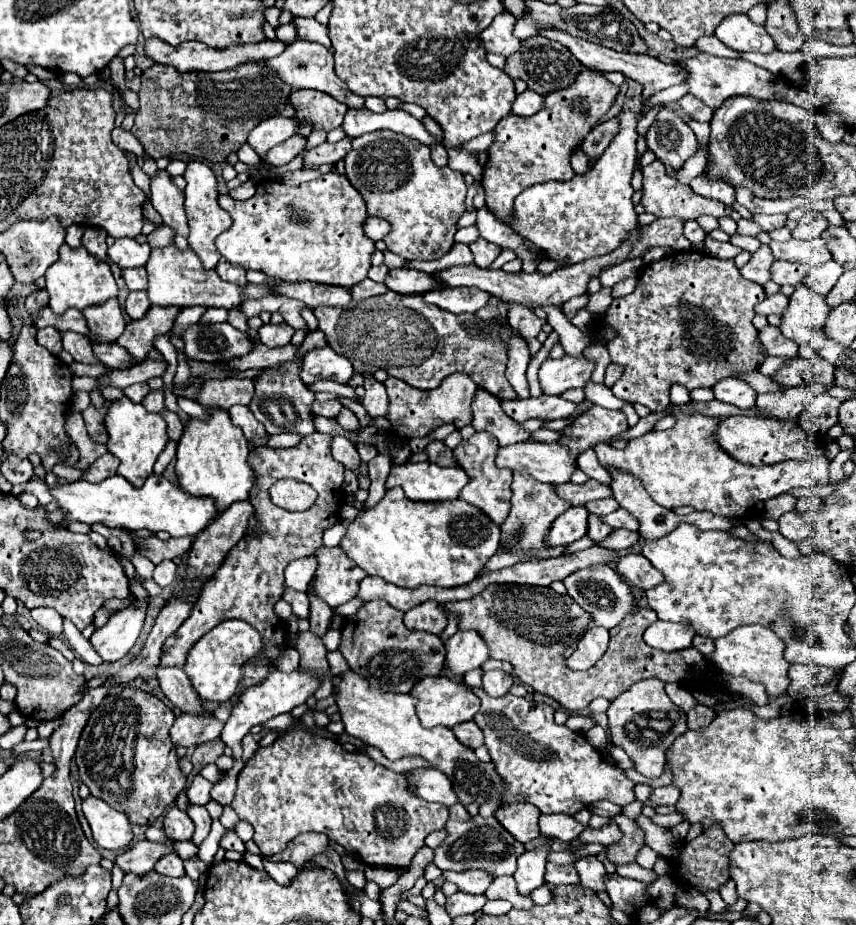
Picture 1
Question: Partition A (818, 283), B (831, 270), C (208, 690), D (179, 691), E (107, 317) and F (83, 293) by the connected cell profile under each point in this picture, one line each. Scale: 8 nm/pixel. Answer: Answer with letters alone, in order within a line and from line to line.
A B
C
D
E
F

